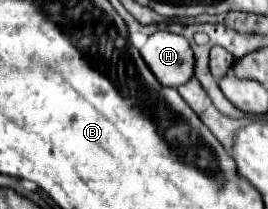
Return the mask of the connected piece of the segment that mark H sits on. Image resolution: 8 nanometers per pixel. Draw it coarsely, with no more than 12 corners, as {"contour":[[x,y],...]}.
{"contour":[[159,29],[141,57],[165,87],[193,77],[185,37]]}

